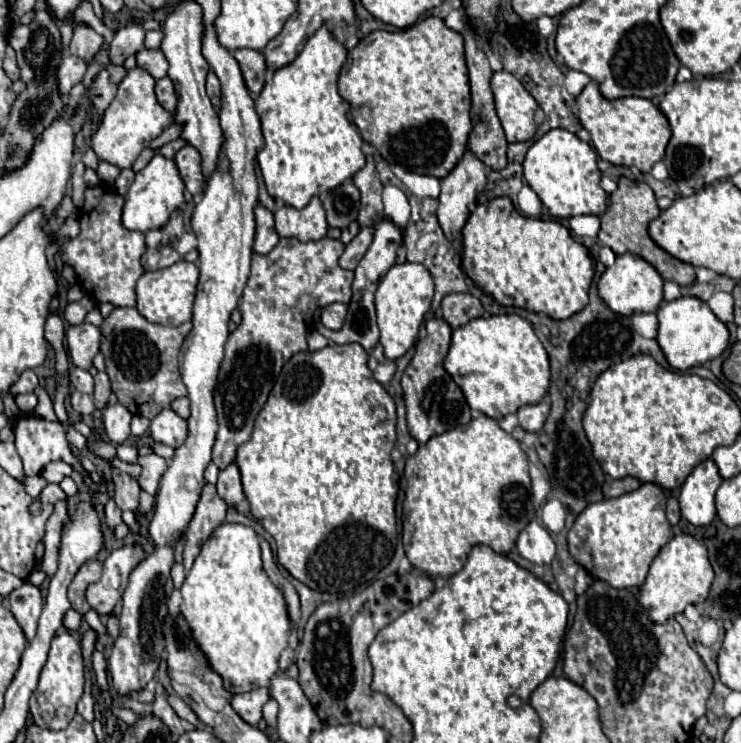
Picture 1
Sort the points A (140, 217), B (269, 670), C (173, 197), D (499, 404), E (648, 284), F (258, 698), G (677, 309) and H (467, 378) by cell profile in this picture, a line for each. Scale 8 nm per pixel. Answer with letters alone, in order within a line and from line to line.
A C
B
D H
E
F
G

